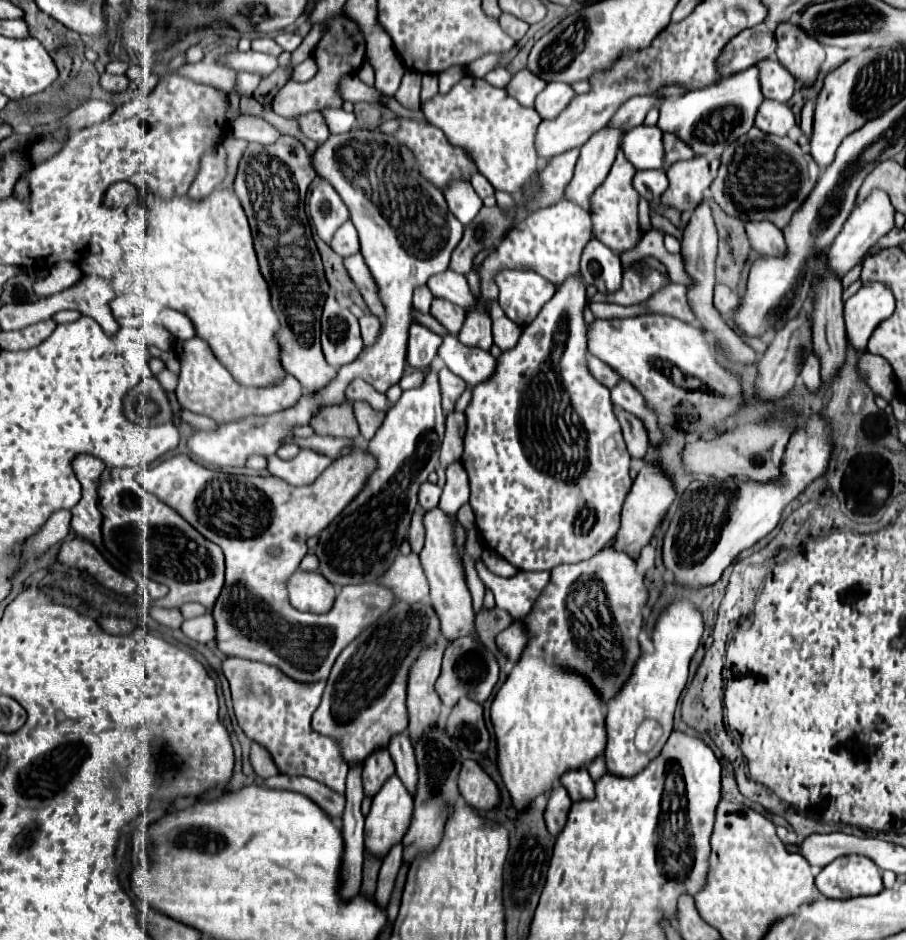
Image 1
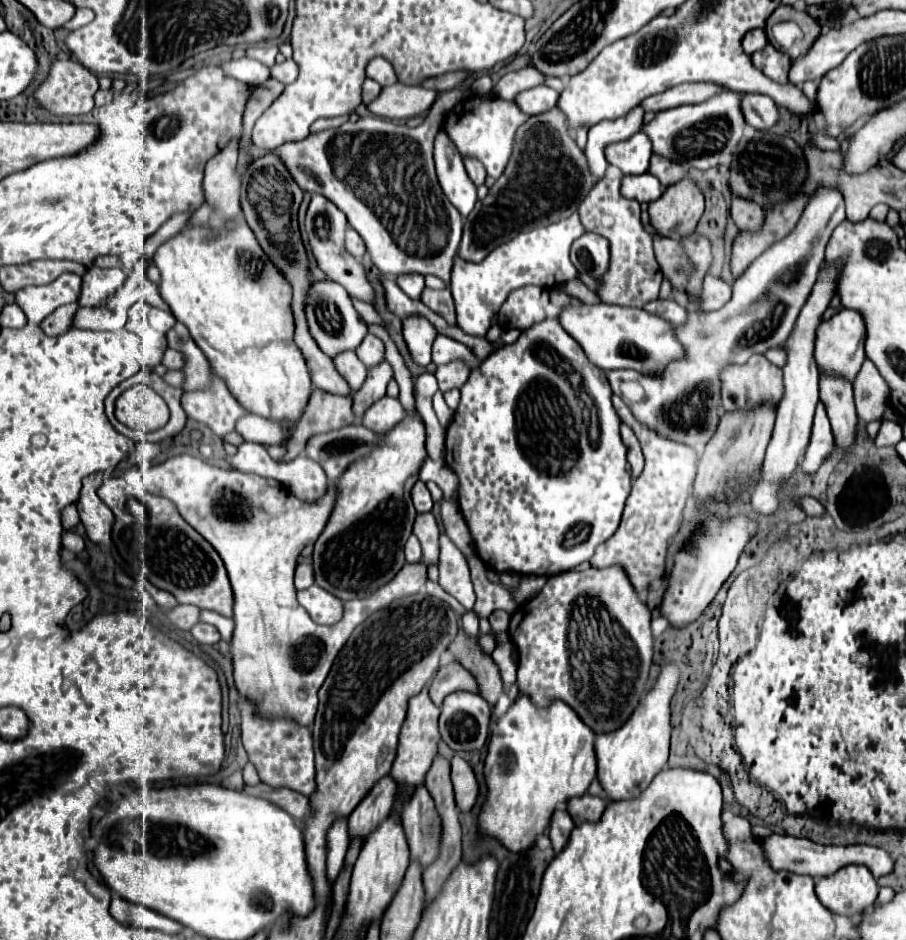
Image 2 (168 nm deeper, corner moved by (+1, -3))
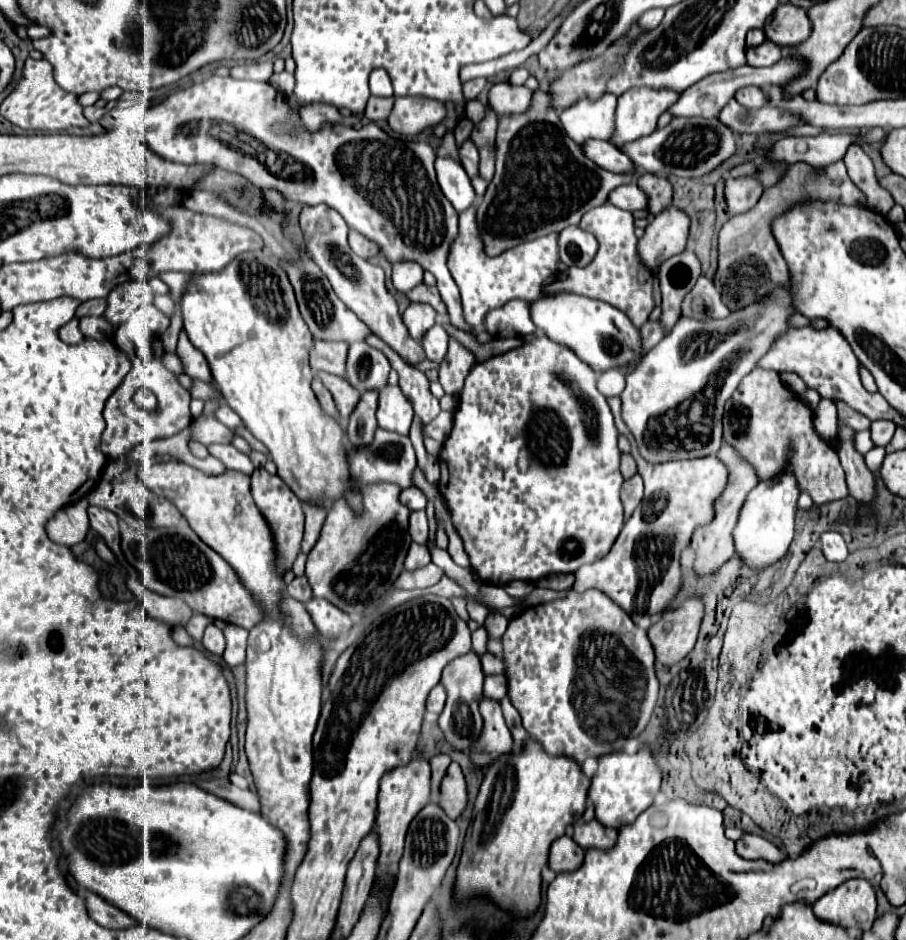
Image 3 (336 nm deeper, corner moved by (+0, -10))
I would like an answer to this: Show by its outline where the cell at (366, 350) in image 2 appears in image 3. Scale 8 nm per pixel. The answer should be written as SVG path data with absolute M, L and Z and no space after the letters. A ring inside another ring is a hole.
M359 341L349 347L347 353L347 381L359 391L365 393L367 389L381 389L387 385L391 365L387 357L369 347L367 343Z

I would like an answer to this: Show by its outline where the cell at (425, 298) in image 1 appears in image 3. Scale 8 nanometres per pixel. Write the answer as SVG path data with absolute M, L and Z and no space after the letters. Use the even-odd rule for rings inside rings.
M403 261L403 263L393 265L393 285L397 287L397 291L405 293L413 289L415 285L419 285L419 281L423 281L423 269L415 265L413 261L409 263Z

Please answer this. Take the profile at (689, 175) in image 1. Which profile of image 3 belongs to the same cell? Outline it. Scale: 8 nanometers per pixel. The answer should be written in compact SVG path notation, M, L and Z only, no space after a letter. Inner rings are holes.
M669 207L661 211L647 227L645 235L639 239L639 257L647 269L657 269L667 257L673 257L685 249L689 235L689 217Z

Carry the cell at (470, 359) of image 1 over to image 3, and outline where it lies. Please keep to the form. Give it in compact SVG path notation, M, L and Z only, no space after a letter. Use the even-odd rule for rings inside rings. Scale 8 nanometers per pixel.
M441 325L431 327L429 333L423 335L423 341L421 341L427 359L443 361L445 351L447 351L447 341L449 341L449 337L447 337L447 333L445 333L445 329Z

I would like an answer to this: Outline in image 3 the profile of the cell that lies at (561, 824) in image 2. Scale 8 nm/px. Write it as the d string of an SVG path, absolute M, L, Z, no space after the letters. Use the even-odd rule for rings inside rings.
M567 835L557 839L551 845L551 855L549 855L549 867L555 873L565 873L565 871L575 871L583 863L585 851Z

